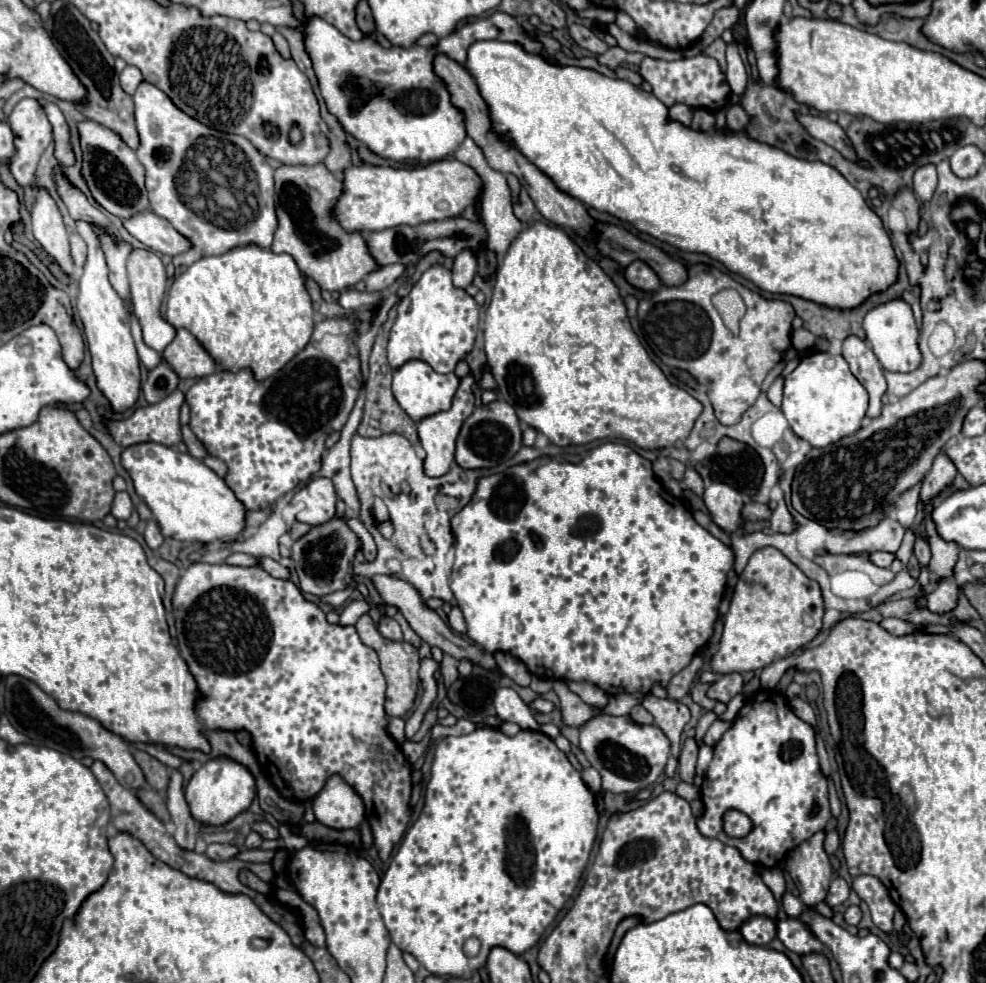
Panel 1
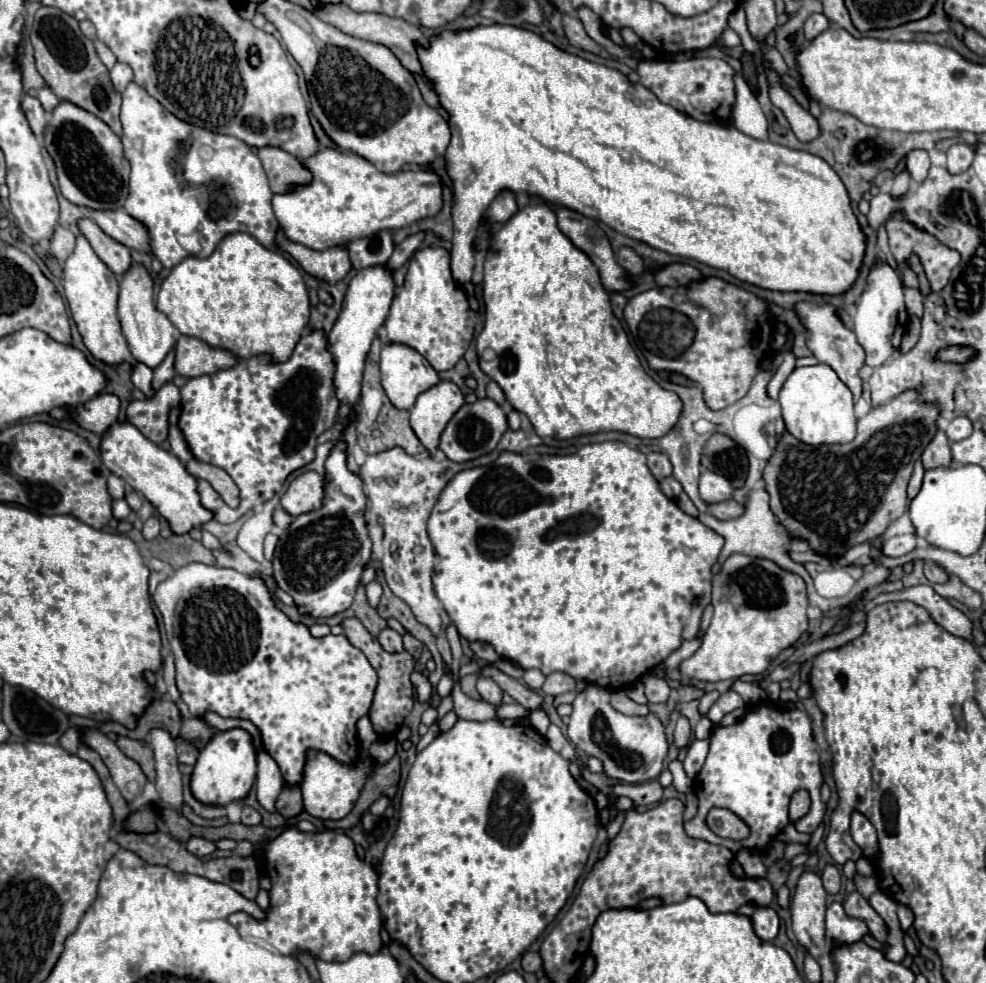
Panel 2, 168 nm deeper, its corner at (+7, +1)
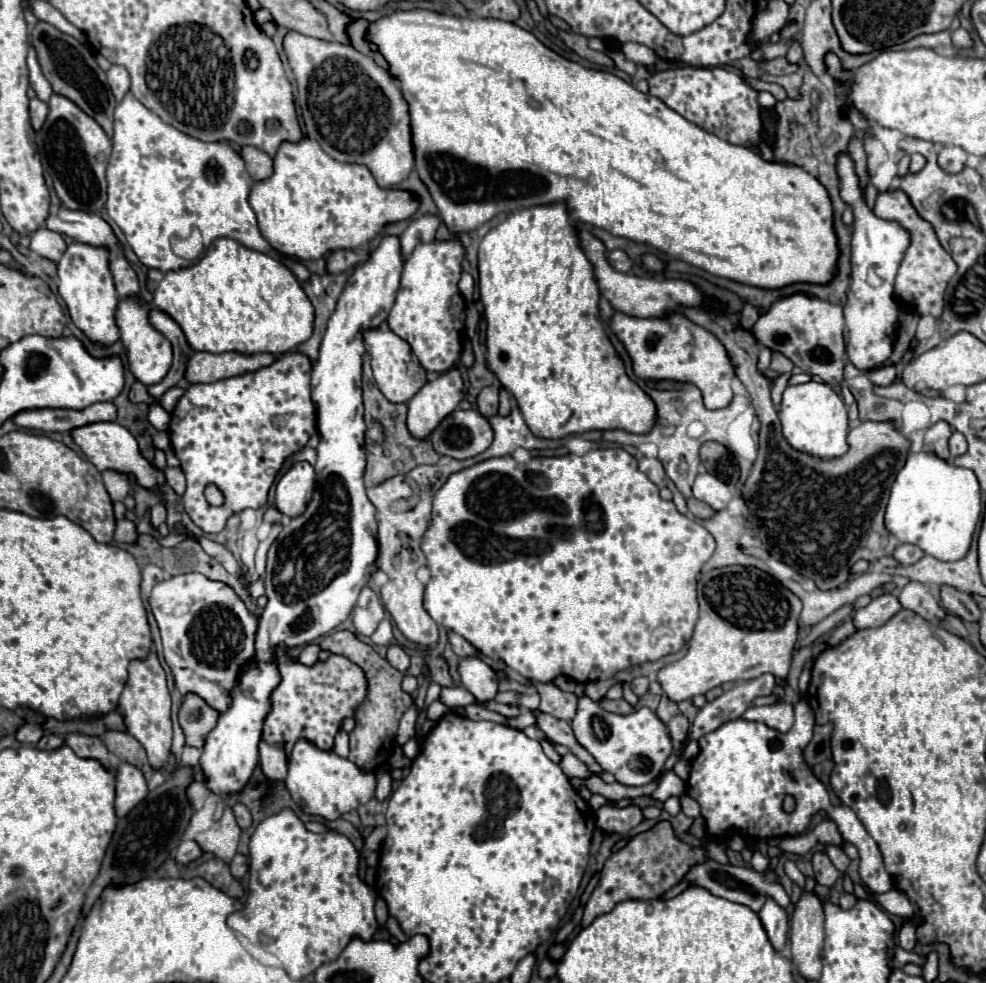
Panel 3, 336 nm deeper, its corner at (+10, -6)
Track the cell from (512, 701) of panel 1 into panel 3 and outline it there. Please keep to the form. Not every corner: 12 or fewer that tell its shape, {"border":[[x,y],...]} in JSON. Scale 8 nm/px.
{"border":[[480,658],[460,660],[462,686],[480,704],[498,692],[496,672]]}

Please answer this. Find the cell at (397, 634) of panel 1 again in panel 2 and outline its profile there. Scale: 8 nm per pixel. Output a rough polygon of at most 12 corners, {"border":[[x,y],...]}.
{"border":[[383,629],[377,639],[389,653],[403,651],[401,635]]}

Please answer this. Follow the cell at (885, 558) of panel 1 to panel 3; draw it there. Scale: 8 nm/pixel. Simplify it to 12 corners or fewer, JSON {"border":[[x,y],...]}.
{"border":[[900,544],[892,558],[900,564],[918,562],[924,552],[914,544]]}

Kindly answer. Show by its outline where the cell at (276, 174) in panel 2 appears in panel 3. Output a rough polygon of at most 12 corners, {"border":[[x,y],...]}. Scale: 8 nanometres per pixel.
{"border":[[254,146],[242,148],[252,180],[274,174],[272,158]]}

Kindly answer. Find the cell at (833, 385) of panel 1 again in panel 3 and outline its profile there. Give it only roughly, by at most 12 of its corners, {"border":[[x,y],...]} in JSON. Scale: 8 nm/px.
{"border":[[824,382],[788,386],[782,434],[796,450],[848,450],[848,412]]}

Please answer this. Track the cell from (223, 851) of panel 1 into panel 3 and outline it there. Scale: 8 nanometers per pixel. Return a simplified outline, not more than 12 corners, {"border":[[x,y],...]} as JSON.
{"border":[[194,840],[180,842],[176,860],[190,864],[202,856],[202,848]]}

